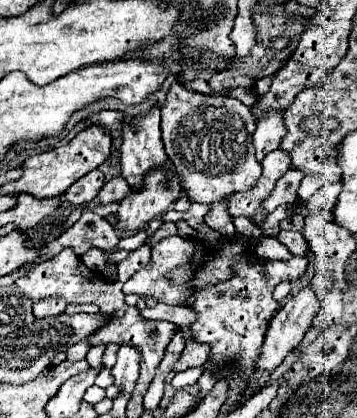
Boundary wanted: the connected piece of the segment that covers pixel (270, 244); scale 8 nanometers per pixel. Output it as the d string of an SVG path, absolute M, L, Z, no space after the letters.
M261 238L252 244L253 252L260 258L270 258L270 260L290 260L292 254L290 250L280 244L277 238Z

